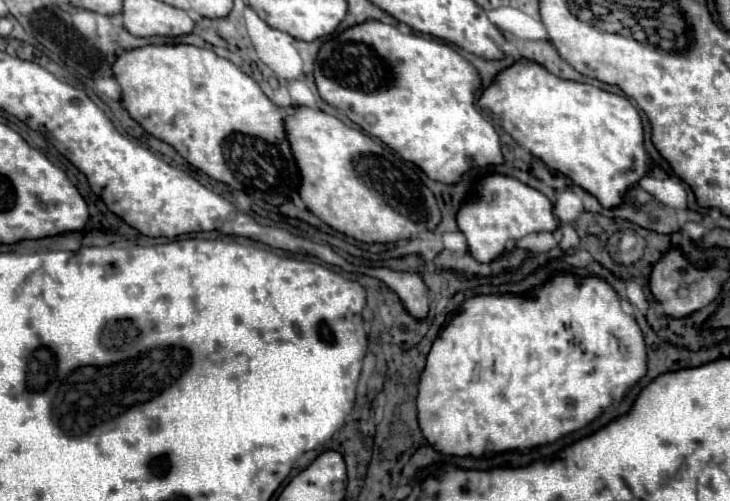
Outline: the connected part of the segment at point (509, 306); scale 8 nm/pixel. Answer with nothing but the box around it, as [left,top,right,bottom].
[417,274,647,456]

